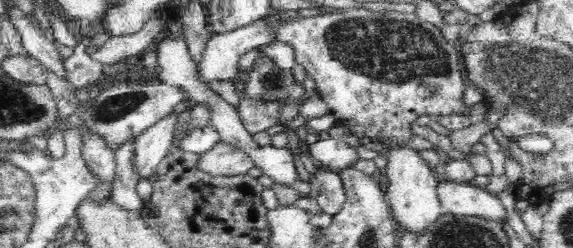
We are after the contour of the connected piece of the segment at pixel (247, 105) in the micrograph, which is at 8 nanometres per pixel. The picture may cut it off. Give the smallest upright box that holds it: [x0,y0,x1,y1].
[238,94,281,135]

